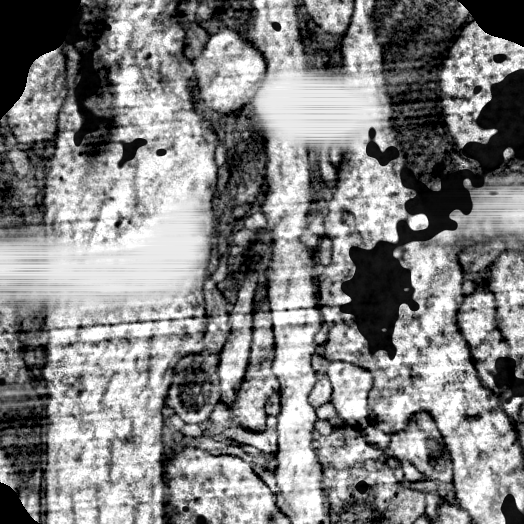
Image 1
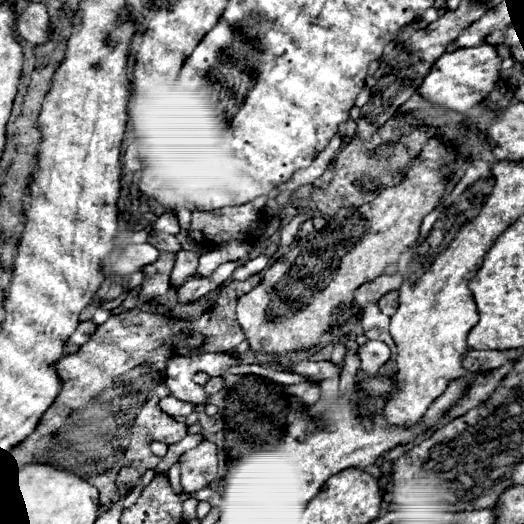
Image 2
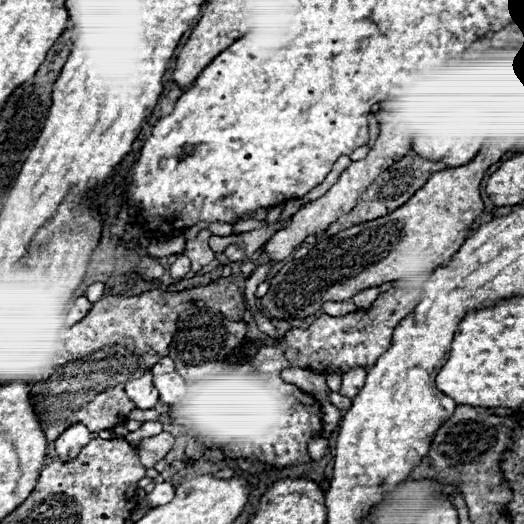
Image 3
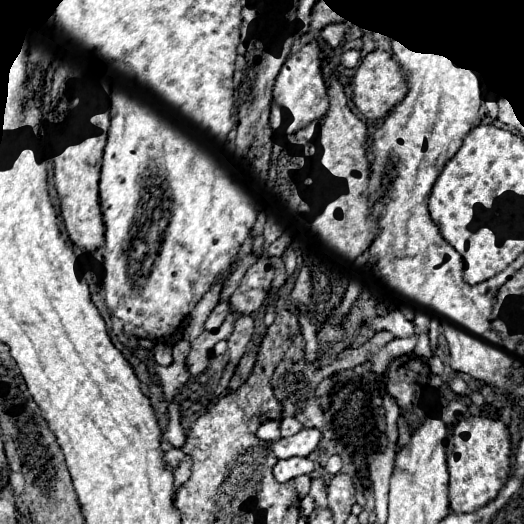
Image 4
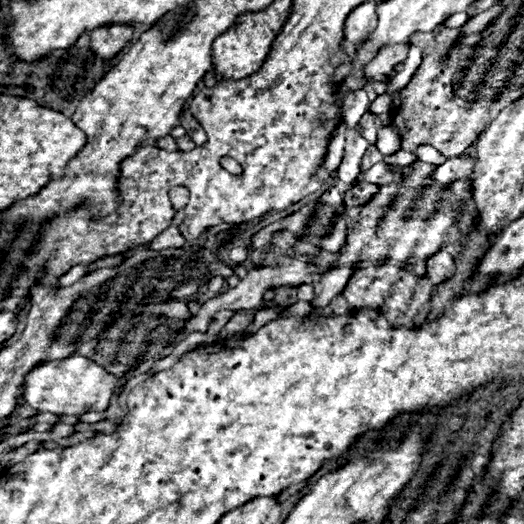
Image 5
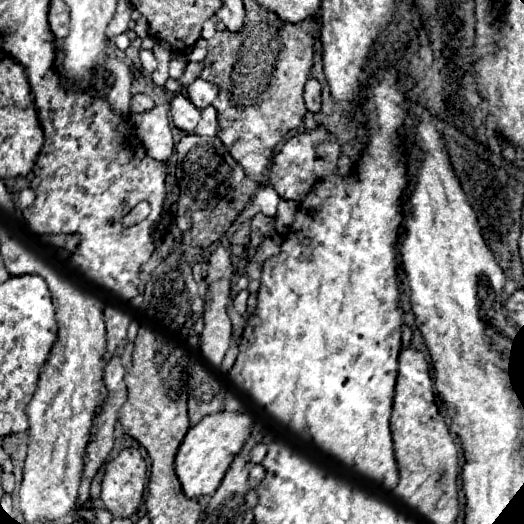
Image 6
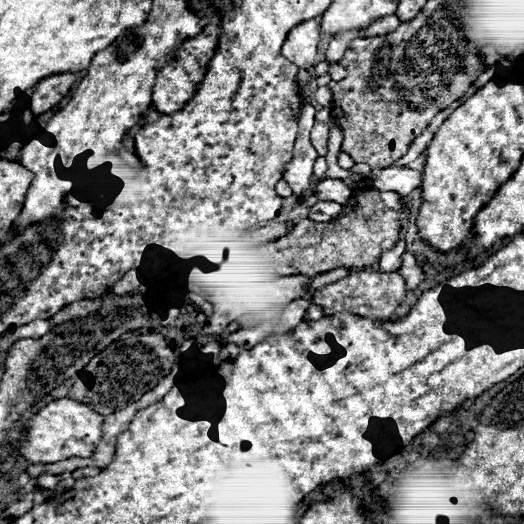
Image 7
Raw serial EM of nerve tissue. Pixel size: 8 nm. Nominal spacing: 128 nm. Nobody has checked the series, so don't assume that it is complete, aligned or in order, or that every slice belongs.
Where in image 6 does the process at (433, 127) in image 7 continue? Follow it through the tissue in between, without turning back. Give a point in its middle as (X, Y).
(197, 52)

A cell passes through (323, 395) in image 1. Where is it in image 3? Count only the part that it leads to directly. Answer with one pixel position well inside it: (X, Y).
(140, 390)

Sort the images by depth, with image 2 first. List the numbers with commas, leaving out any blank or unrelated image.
2, 4, 3, 6, 5, 7, 1

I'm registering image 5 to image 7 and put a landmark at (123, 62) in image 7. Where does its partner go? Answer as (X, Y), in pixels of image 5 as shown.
(183, 28)

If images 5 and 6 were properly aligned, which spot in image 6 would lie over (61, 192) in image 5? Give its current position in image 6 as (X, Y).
(60, 331)

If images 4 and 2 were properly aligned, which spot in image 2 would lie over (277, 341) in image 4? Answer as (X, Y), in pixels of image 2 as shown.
(237, 296)

